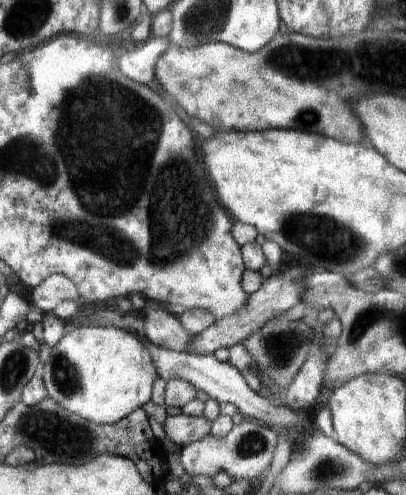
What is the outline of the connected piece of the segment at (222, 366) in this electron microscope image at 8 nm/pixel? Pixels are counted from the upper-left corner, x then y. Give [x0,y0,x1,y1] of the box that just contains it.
[124,328,305,443]

